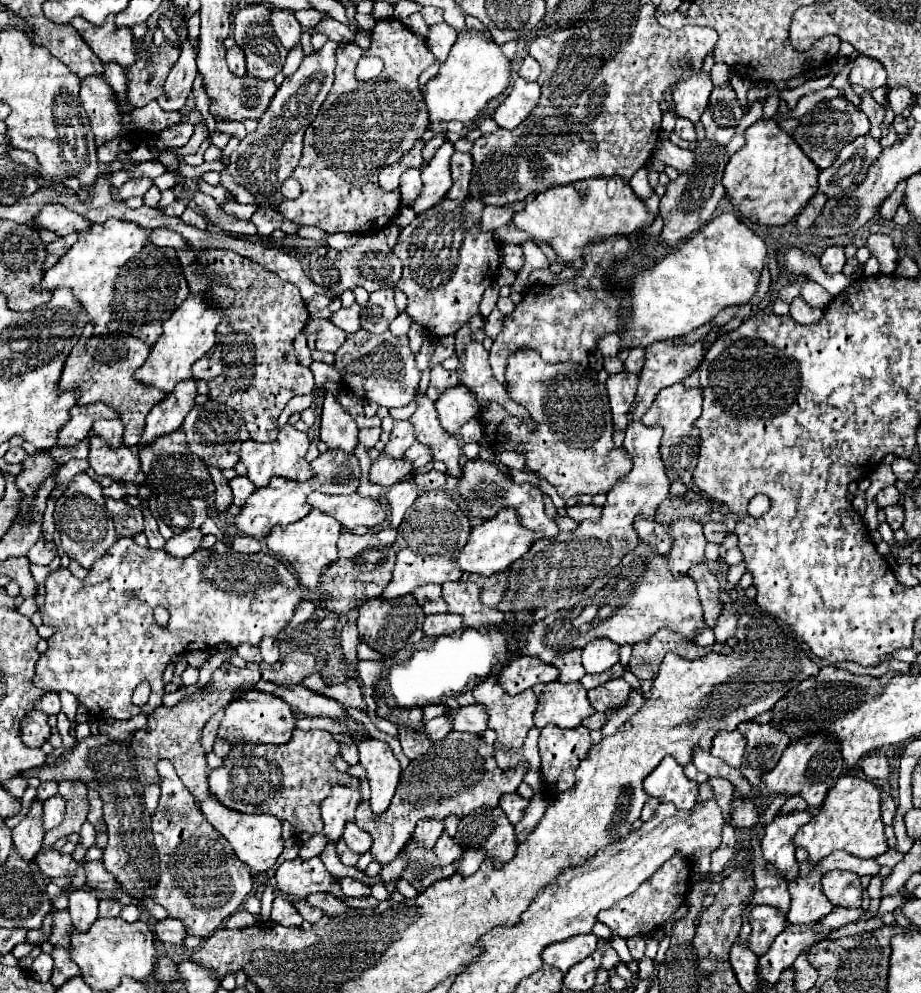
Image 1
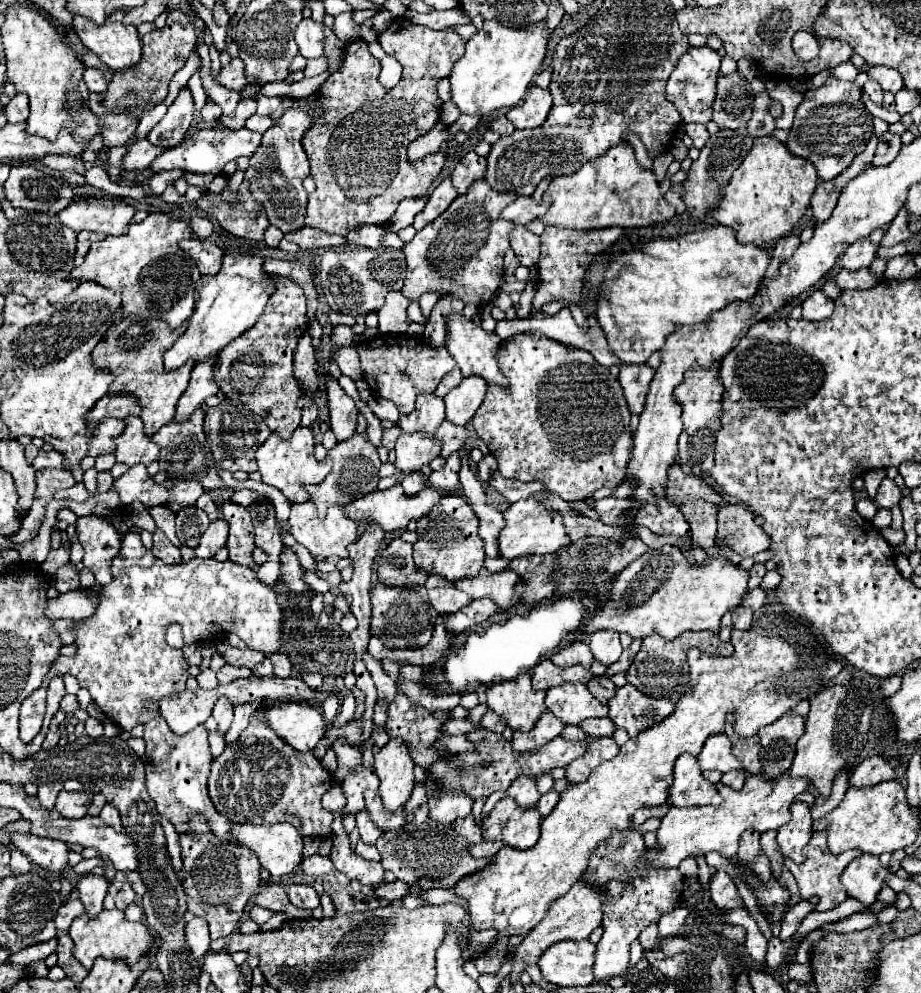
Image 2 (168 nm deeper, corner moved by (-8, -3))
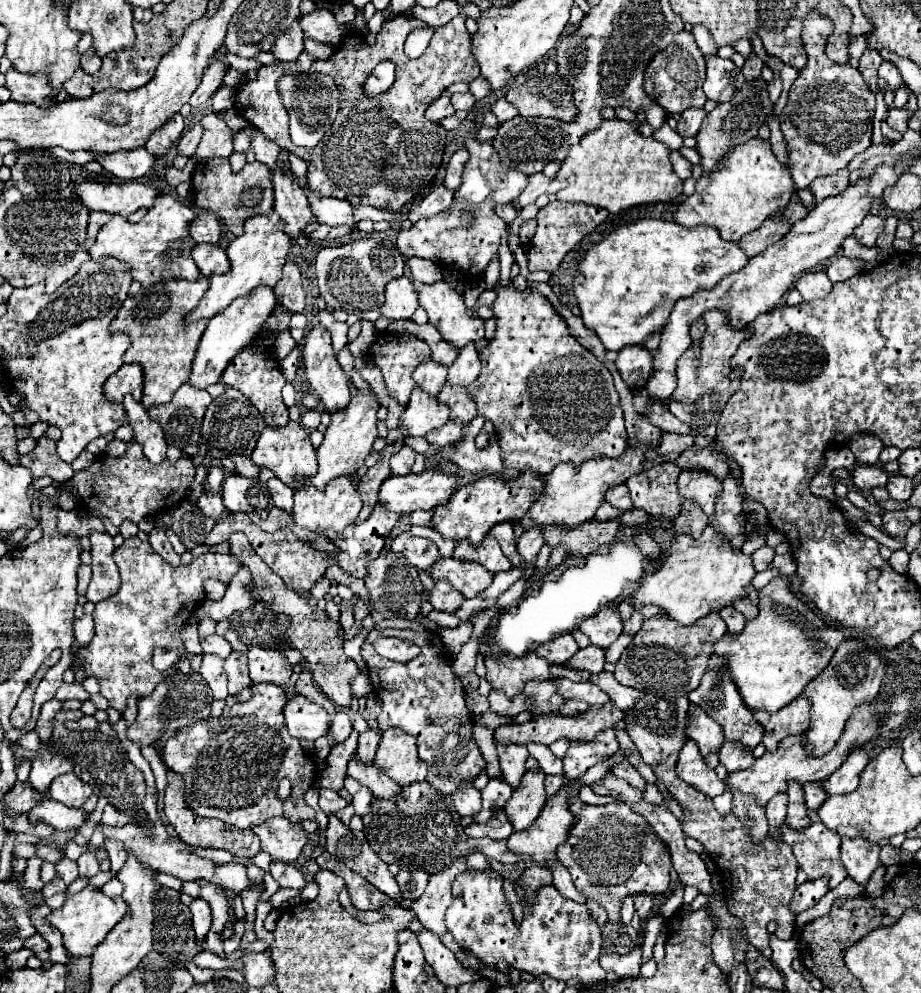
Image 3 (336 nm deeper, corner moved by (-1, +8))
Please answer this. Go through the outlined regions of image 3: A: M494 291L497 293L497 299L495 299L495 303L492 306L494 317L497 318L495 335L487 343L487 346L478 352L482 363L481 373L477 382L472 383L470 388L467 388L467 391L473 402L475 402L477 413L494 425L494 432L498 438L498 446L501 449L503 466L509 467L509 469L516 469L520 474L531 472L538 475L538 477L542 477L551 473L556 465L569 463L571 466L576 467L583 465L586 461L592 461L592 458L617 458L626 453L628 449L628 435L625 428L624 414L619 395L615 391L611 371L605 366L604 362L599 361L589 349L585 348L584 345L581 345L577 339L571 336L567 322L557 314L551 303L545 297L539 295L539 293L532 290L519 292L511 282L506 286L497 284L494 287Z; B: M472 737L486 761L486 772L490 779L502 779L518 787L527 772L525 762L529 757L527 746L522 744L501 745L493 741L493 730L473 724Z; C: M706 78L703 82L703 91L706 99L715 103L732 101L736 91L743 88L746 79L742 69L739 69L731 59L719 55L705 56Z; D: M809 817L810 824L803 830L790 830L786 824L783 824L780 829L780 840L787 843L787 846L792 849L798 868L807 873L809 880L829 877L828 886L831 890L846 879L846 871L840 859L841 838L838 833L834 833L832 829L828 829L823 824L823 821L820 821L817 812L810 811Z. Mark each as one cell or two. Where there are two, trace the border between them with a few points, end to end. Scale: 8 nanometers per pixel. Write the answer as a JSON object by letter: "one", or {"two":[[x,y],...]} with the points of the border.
{"A":"one","B":{"two":[[497,745],[495,748],[499,772],[502,778]]},"C":"one","D":"one"}

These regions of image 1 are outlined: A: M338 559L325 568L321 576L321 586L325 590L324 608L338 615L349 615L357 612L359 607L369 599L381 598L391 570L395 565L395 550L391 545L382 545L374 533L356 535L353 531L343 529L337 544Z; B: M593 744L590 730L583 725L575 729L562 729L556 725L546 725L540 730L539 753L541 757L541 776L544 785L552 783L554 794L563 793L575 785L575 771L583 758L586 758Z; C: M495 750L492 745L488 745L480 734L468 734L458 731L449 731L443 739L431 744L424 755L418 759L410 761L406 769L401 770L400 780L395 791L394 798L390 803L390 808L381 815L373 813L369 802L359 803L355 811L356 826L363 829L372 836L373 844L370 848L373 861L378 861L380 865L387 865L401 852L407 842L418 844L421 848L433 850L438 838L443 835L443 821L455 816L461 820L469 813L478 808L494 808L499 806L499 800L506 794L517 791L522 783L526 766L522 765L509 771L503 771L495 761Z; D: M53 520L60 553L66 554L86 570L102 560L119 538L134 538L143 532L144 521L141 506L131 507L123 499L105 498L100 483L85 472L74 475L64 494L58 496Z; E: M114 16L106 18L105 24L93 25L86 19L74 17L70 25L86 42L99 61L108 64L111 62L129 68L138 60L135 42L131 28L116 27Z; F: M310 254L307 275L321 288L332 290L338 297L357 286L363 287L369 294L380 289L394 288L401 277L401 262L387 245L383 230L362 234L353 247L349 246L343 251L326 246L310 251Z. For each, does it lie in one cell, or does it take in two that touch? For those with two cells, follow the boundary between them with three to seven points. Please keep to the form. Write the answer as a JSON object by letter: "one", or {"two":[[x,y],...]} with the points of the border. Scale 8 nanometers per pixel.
{"A":"one","B":"one","C":{"two":[[442,822],[434,819],[420,821],[410,834],[409,841]]},"D":{"two":[[106,498],[104,503],[112,519],[115,533],[119,537]]},"E":"one","F":"one"}

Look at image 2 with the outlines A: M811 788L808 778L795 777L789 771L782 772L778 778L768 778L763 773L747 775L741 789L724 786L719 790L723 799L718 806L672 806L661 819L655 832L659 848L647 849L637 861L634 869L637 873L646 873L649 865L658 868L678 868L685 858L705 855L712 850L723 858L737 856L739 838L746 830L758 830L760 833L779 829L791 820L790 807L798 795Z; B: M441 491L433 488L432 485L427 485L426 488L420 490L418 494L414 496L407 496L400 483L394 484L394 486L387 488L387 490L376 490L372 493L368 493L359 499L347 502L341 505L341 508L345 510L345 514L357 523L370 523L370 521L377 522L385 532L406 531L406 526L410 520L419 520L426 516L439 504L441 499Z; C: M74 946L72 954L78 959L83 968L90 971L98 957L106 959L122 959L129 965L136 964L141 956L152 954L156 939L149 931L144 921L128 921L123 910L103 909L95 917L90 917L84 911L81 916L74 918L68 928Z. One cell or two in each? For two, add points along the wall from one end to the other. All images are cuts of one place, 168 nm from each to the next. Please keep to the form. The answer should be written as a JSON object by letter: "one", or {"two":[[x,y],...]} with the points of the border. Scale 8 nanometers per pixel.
{"A":"one","B":"one","C":"one"}

